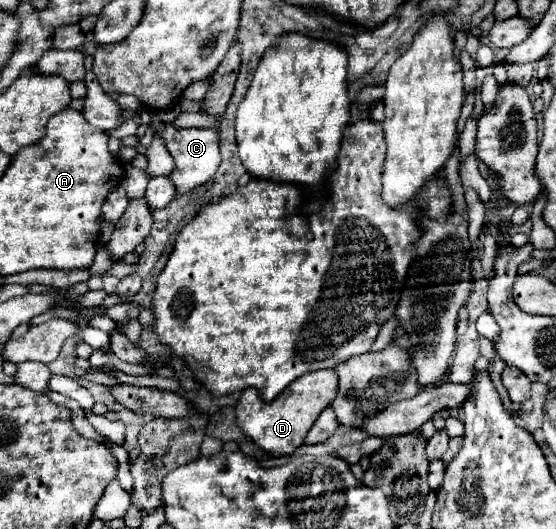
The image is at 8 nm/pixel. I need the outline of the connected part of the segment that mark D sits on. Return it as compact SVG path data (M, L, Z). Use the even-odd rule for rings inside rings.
M320 370L320 372L304 374L298 380L294 380L284 392L280 392L280 396L276 396L272 402L264 402L254 388L248 388L242 392L236 404L238 426L244 430L248 438L252 438L268 454L274 456L292 454L298 446L302 446L304 436L312 428L320 412L332 404L336 392L338 392L336 370Z

